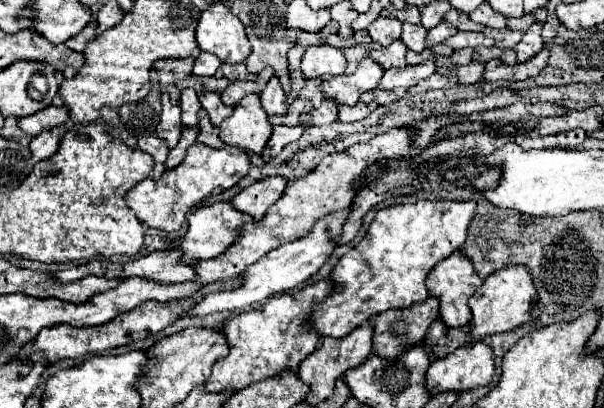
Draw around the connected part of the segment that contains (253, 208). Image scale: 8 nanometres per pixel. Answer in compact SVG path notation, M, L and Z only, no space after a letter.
M271 176L267 180L255 182L255 184L247 186L245 190L241 190L231 200L231 204L241 212L251 214L253 220L261 220L265 216L267 208L281 198L283 190L287 188L287 182L289 180L285 176Z

